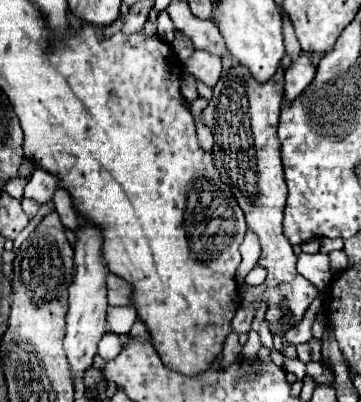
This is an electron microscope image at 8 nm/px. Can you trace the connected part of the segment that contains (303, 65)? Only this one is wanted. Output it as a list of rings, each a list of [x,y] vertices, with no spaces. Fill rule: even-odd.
[[[302,51],[300,59],[296,63],[292,63],[286,69],[286,85],[284,85],[284,93],[288,101],[294,101],[314,79],[314,65],[310,61],[310,55]]]

